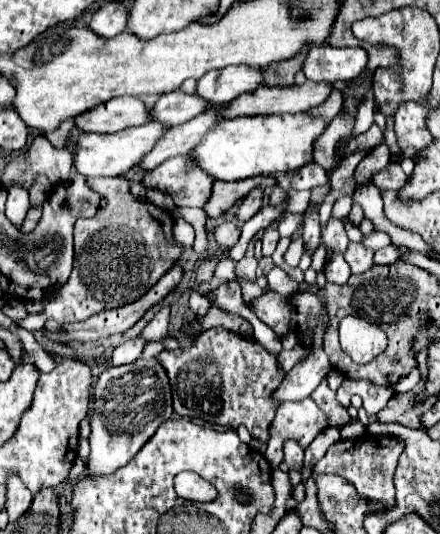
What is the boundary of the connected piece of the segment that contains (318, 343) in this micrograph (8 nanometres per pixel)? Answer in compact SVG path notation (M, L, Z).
M319 324L314 335L312 353L292 367L292 371L286 375L284 385L276 391L278 401L302 401L310 397L310 393L322 383L322 379L332 369L328 355L322 351L322 333L326 326Z

